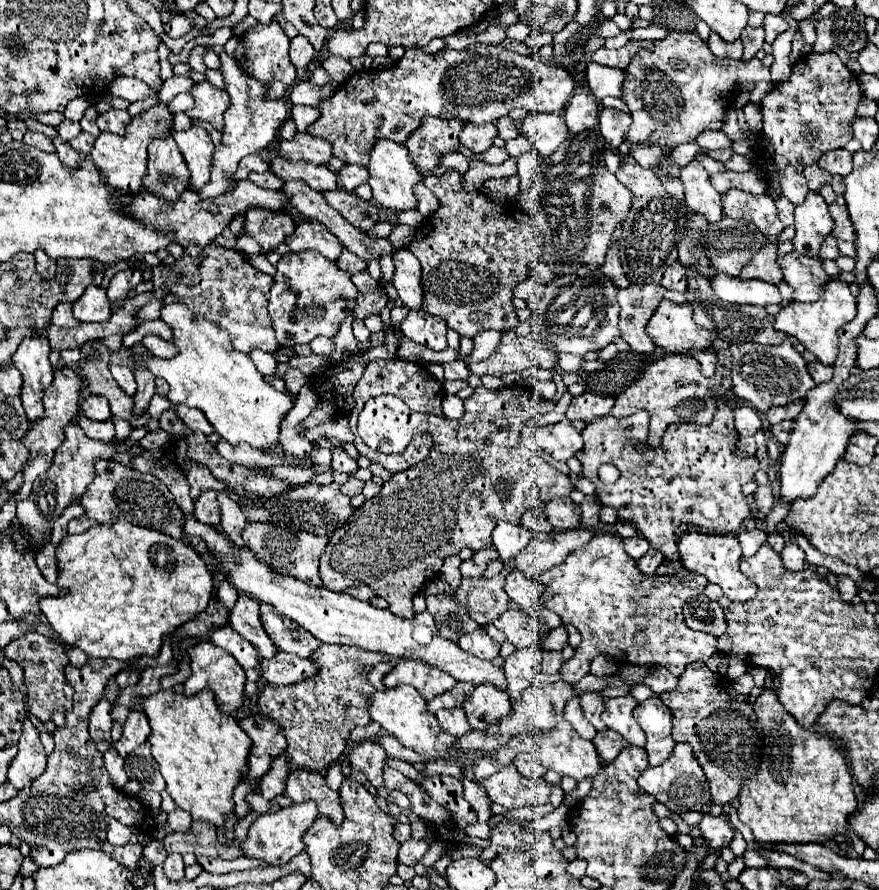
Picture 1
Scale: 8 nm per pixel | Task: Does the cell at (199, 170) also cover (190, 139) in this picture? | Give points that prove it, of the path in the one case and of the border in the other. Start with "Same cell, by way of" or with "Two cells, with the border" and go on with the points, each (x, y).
Same cell, by way of (194, 155)

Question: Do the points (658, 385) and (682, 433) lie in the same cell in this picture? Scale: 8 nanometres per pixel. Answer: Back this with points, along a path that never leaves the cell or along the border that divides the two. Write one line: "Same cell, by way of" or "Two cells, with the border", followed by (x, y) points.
Two cells, with the border (644, 444), (646, 447), (657, 449), (660, 447), (665, 430), (671, 424), (685, 422), (710, 424), (716, 412)

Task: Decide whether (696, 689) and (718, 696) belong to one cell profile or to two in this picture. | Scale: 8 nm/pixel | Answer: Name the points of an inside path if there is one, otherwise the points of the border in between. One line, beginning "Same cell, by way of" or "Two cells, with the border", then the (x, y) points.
Same cell, by way of (714, 692)

